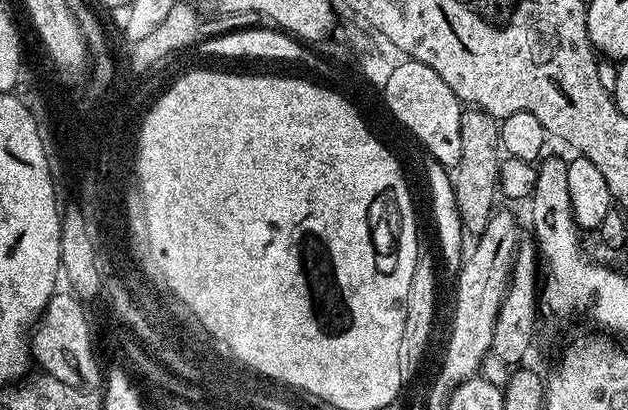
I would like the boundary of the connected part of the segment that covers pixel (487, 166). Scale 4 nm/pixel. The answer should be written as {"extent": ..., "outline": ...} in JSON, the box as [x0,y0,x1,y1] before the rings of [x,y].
{"extent":[451,107,503,239],"outline":[[[476,107],[466,108],[459,123],[459,140],[459,163],[451,173],[455,203],[458,204],[459,219],[464,232],[470,238],[476,239],[483,235],[489,217],[498,204],[496,201],[499,200],[498,177],[503,150],[498,118]]]}

